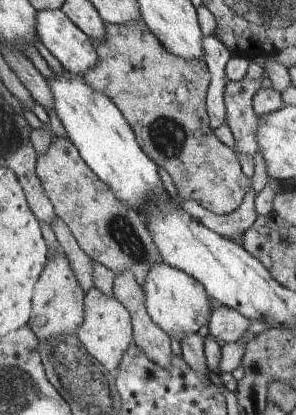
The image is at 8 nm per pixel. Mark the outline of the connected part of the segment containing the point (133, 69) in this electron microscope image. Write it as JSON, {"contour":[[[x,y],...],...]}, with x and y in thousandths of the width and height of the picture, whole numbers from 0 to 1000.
{"contour":[[[456,46],[409,60],[355,53],[355,89],[321,94],[328,157],[287,171],[284,195],[341,219],[395,253],[456,318],[470,354],[537,402],[578,424],[605,472],[652,482],[736,520],[787,513],[828,480],[851,448],[848,429],[821,419],[807,383],[784,354],[726,328],[709,304],[696,255],[696,224],[709,210],[709,176],[679,142],[618,142],[571,128],[483,46]]]}

